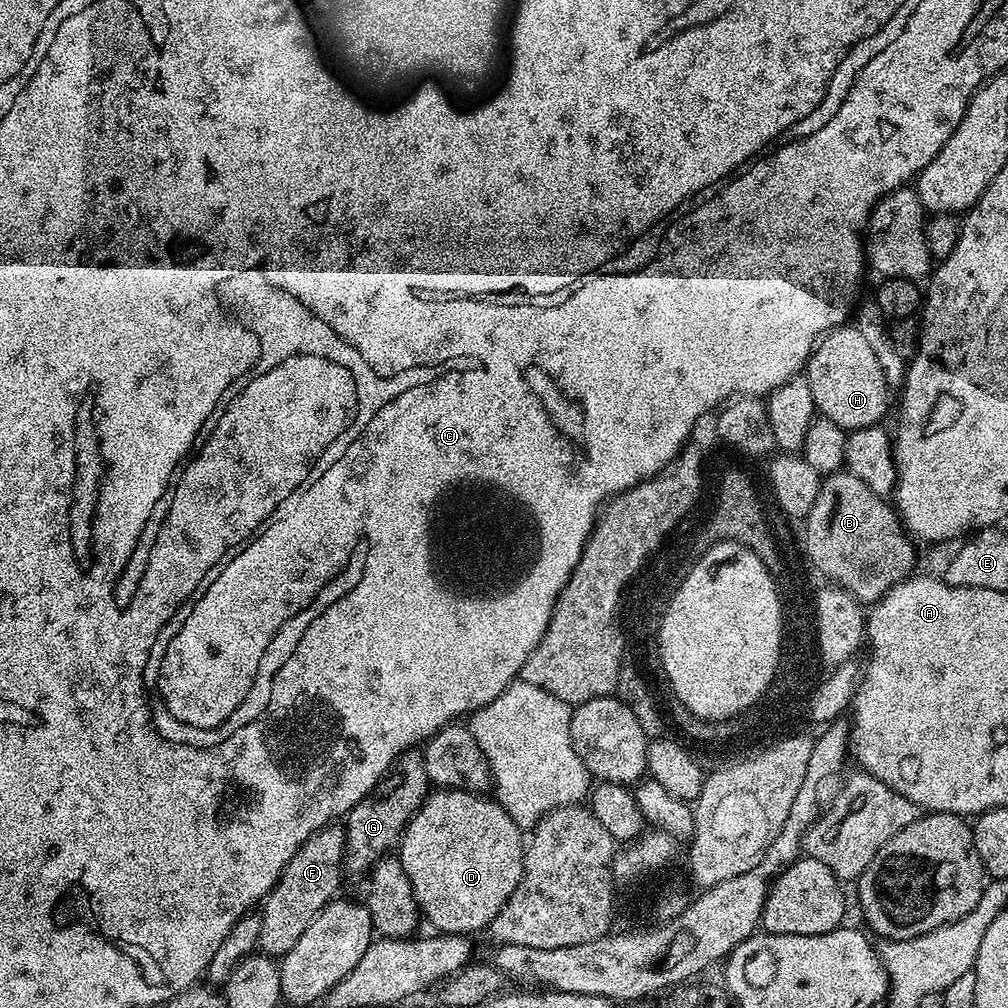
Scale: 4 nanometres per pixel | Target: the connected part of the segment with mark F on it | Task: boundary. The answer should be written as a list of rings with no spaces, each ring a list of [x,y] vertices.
[[[333,822],[320,828],[304,845],[290,858],[286,870],[282,870],[280,881],[272,891],[264,897],[259,918],[262,922],[262,932],[258,945],[261,953],[273,958],[283,958],[302,938],[306,926],[314,922],[314,918],[326,905],[332,903],[340,888],[340,875],[346,872],[346,853],[348,840],[344,837],[345,829],[339,823]]]

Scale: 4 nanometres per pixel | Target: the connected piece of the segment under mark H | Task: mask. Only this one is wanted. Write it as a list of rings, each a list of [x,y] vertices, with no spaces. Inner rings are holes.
[[[855,326],[832,329],[812,350],[806,365],[810,394],[814,394],[816,411],[821,417],[845,430],[874,426],[888,412],[890,382],[874,358],[874,349],[858,334]]]

